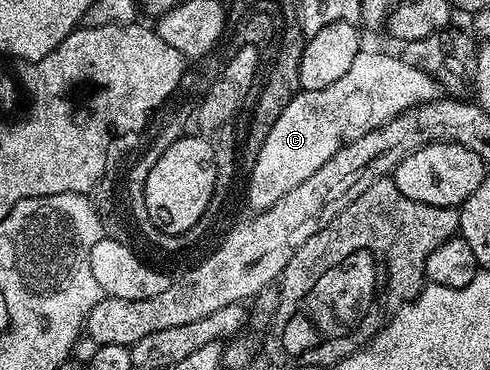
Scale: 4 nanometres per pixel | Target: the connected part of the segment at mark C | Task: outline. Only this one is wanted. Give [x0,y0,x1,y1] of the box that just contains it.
[247,50,440,213]

